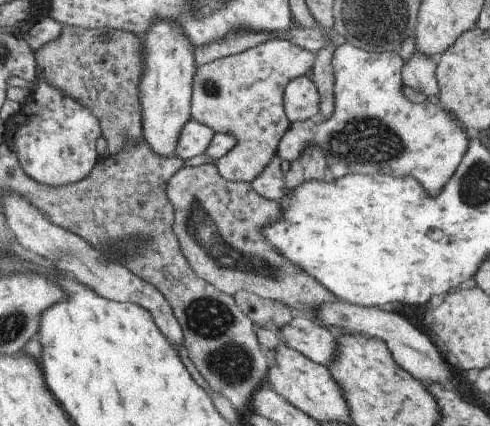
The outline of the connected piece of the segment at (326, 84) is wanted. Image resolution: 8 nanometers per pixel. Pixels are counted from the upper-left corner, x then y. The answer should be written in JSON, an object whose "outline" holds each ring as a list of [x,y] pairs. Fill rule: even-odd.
{"outline":[[[323,48],[317,53],[317,60],[313,66],[313,81],[319,90],[322,100],[320,112],[326,118],[331,118],[335,109],[335,66],[333,66],[333,56],[336,48]]]}

